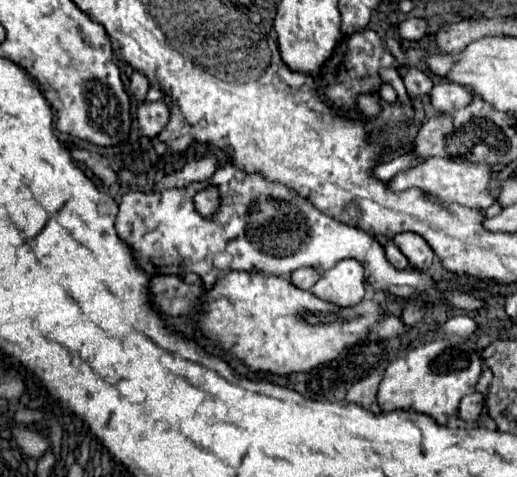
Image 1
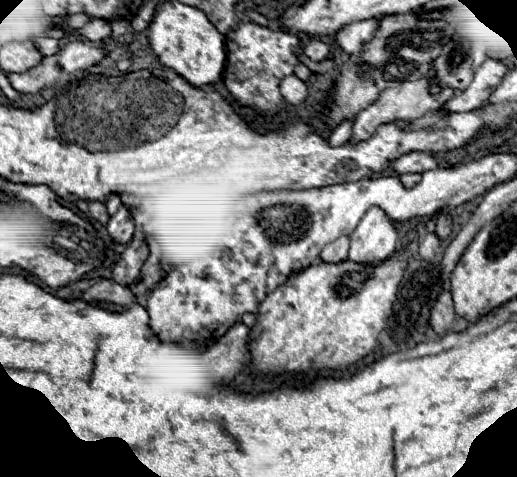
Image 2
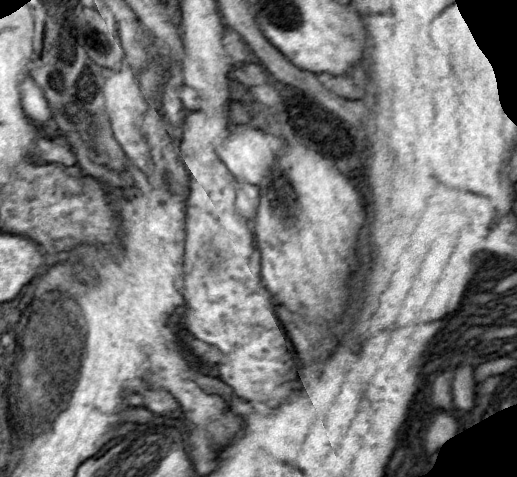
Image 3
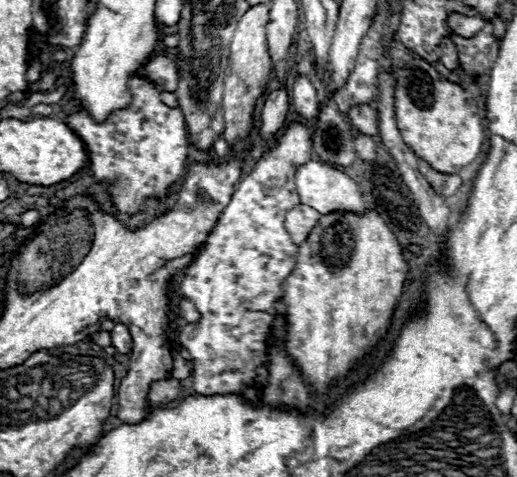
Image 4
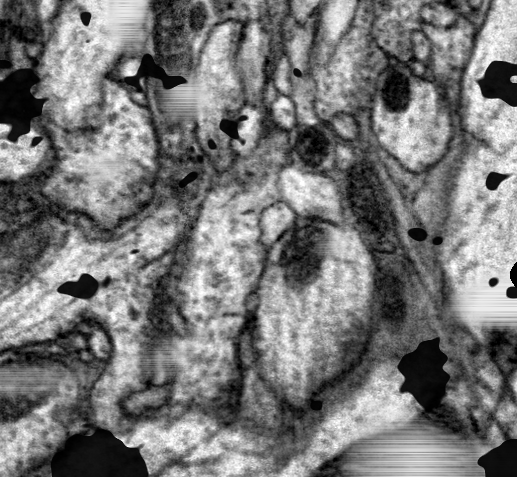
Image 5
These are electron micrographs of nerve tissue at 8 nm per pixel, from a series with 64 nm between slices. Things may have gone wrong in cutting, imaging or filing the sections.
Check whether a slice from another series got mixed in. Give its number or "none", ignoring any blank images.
none

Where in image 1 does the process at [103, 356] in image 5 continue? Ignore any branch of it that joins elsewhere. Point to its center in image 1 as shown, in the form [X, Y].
[152, 116]

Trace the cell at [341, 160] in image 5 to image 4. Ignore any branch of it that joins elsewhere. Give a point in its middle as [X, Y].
[365, 146]

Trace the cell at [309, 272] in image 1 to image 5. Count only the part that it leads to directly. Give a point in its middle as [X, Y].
[279, 217]

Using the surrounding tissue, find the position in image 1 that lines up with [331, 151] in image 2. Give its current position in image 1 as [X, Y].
[352, 185]

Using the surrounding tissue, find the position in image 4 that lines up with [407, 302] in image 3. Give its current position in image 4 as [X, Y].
[387, 397]

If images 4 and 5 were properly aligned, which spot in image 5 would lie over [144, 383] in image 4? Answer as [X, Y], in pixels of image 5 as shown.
[119, 388]

